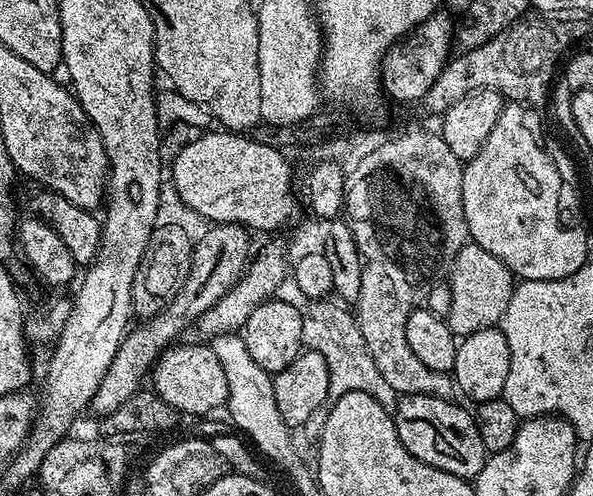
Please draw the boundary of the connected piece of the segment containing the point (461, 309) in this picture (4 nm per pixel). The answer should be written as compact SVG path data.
M466 243L454 255L451 262L453 274L447 277L451 287L451 311L447 324L453 336L462 339L480 329L494 327L500 322L503 311L507 311L507 303L511 303L511 295L515 278L508 267L491 251L483 251L483 247Z

